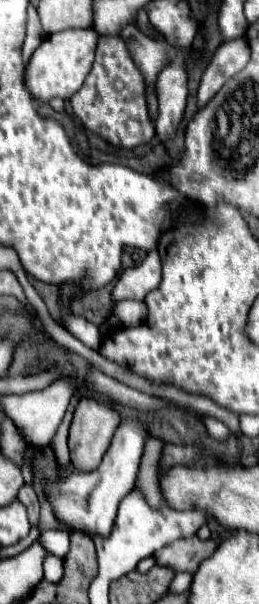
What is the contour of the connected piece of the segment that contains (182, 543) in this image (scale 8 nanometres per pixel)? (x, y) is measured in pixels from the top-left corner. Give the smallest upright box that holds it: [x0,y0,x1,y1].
[154,535,216,573]

